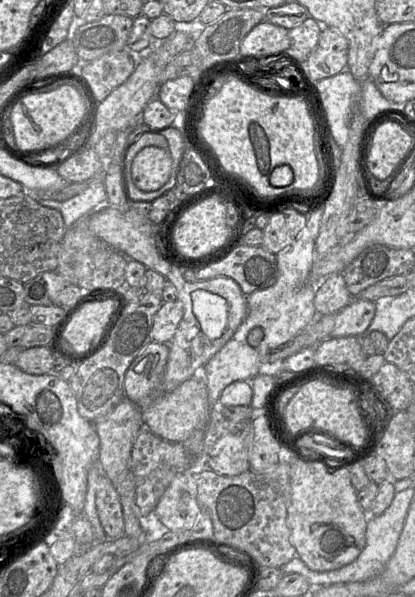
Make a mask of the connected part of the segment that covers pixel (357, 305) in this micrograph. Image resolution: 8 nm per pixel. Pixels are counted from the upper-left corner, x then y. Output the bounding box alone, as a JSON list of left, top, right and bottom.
[330,299,375,337]

